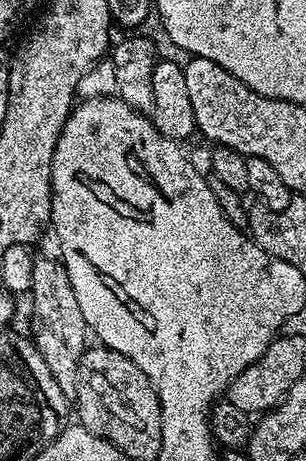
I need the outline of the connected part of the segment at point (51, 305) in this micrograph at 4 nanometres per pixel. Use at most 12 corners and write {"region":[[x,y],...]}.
{"region":[[37,256],[31,332],[72,399],[90,330],[63,260]]}

